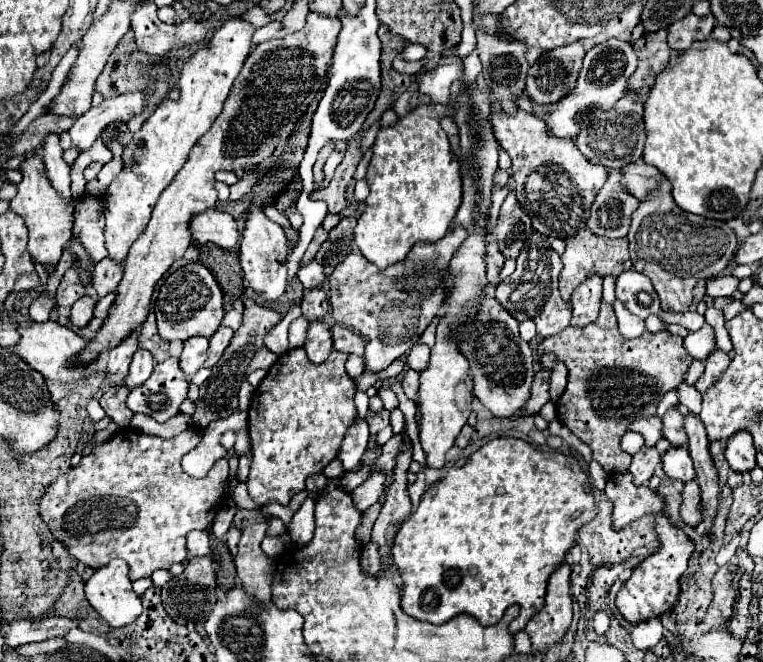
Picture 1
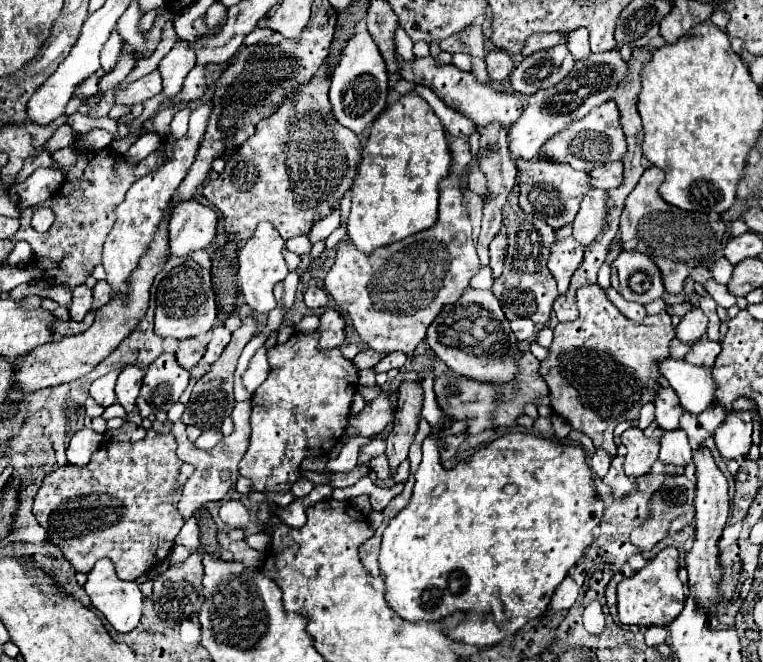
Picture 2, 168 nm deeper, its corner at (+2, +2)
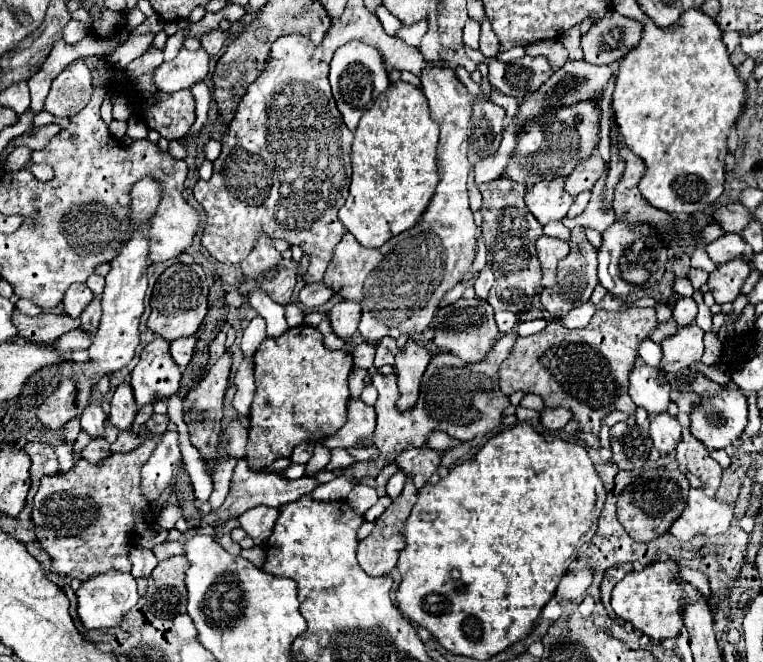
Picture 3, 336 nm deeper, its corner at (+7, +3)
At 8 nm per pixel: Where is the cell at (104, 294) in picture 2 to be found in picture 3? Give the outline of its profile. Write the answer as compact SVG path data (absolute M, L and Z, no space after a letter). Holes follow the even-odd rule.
M95 296L83 310L81 314L81 326L95 332L97 326L99 326L99 320L101 320L101 300Z

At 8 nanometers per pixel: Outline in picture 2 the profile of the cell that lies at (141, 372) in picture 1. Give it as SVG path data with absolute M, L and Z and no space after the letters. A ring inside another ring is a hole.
M128 365L122 369L122 373L118 375L118 381L116 381L116 399L118 403L124 407L126 413L130 413L136 405L136 397L140 393L140 387L142 387L142 369L136 367L136 365Z

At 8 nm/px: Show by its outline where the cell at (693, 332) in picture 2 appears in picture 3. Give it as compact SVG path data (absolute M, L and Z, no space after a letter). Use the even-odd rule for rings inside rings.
M677 298L673 304L673 318L677 326L689 326L697 318L697 302L693 298Z

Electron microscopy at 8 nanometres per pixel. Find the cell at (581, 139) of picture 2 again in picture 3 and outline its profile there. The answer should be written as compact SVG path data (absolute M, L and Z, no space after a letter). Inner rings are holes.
M595 100L577 102L575 106L557 108L547 112L543 118L529 122L525 126L525 136L519 140L519 150L515 150L515 158L511 166L507 166L505 176L521 182L525 186L533 186L541 180L551 180L557 176L569 176L579 160L593 156L599 146L599 120L601 110Z

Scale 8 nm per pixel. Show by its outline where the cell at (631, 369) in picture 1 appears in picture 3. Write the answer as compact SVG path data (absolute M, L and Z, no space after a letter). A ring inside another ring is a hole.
M629 308L623 312L597 310L581 330L569 330L551 320L539 334L519 338L513 354L499 370L499 386L511 396L517 390L539 394L545 408L567 408L583 432L599 436L601 420L621 410L635 414L637 406L627 394L629 374L639 360L639 344L659 326L655 308Z

